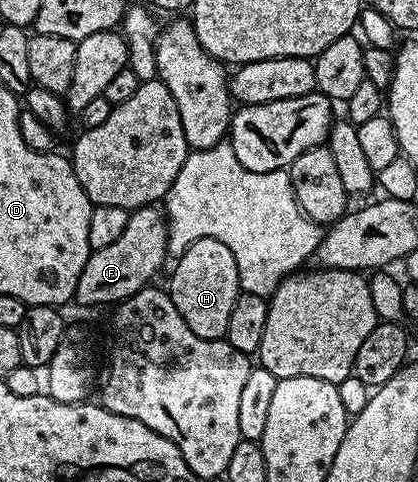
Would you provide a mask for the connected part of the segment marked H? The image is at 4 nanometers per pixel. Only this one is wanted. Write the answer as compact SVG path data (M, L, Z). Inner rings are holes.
M213 237L193 241L183 255L174 260L171 280L165 284L165 290L171 296L177 313L202 339L222 339L229 329L229 317L233 314L233 305L241 294L237 277L237 261L229 253L229 245L221 245Z

